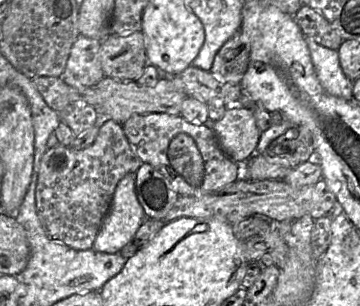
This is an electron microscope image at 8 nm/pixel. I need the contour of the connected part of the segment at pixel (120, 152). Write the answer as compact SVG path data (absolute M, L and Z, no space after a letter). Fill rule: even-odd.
M101 118L99 126L96 140L83 150L75 151L59 143L47 149L38 172L35 190L37 216L50 238L76 250L93 248L117 184L143 164L128 142L122 124Z

